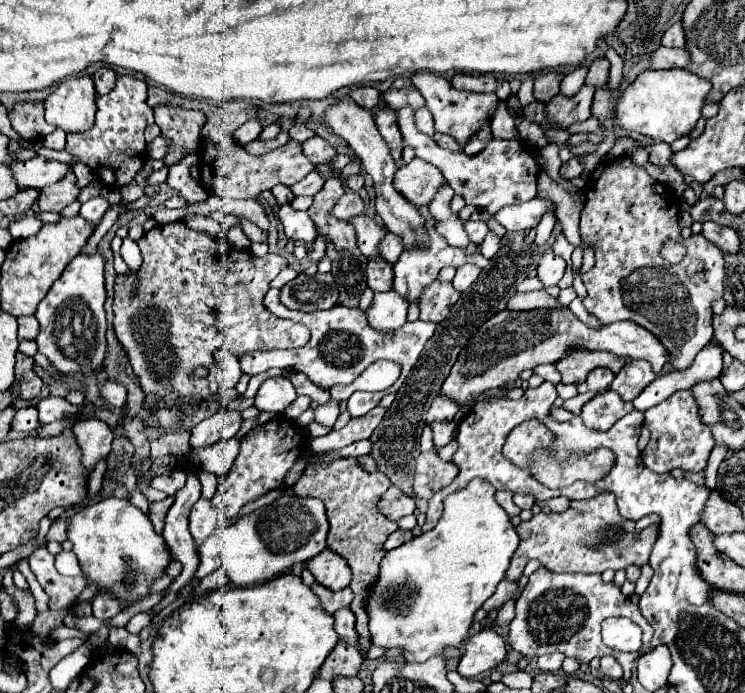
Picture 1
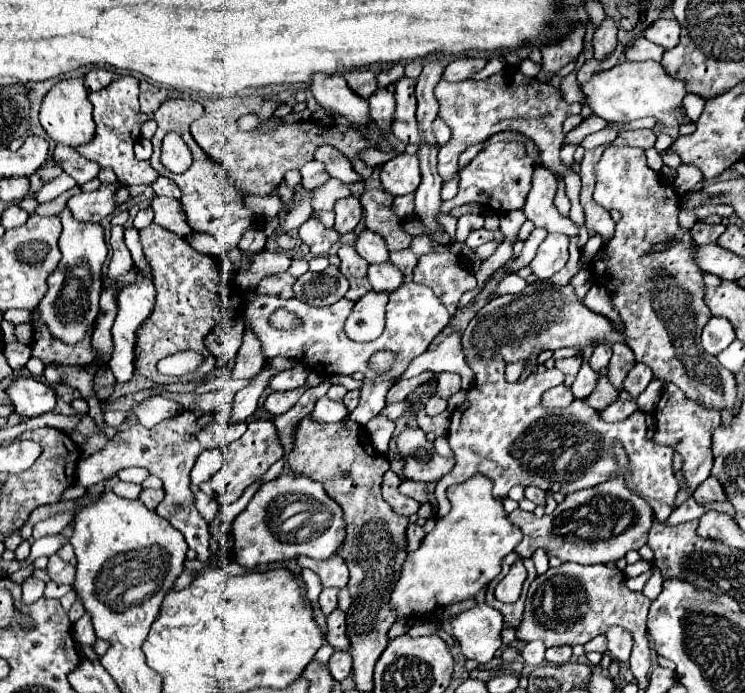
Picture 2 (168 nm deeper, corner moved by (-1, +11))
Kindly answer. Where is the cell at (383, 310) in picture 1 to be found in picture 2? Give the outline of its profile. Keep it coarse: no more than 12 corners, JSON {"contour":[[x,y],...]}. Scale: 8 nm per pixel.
{"contour":[[394,264],[370,266],[372,290],[392,294],[404,276]]}

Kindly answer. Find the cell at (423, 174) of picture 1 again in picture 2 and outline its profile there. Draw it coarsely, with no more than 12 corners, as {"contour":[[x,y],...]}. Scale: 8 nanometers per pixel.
{"contour":[[398,154],[380,172],[392,196],[416,192],[416,154]]}

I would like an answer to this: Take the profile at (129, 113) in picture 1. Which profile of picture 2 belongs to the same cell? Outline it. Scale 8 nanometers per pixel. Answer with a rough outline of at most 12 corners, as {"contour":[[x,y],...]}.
{"contour":[[134,76],[90,92],[94,138],[80,156],[120,182],[152,184],[158,172],[134,154],[140,112]]}

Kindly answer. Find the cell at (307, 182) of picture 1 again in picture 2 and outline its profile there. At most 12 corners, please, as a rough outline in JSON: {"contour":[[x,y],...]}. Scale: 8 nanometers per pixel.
{"contour":[[318,160],[300,168],[302,186],[318,188],[330,180],[324,164]]}

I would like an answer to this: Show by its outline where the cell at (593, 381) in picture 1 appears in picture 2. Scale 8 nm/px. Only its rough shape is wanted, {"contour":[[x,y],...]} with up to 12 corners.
{"contour":[[610,346],[594,348],[588,364],[594,372],[608,366]]}

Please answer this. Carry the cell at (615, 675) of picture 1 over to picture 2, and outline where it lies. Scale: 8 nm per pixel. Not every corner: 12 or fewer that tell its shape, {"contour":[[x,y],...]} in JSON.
{"contour":[[614,626],[606,632],[608,654],[628,662],[632,636]]}

